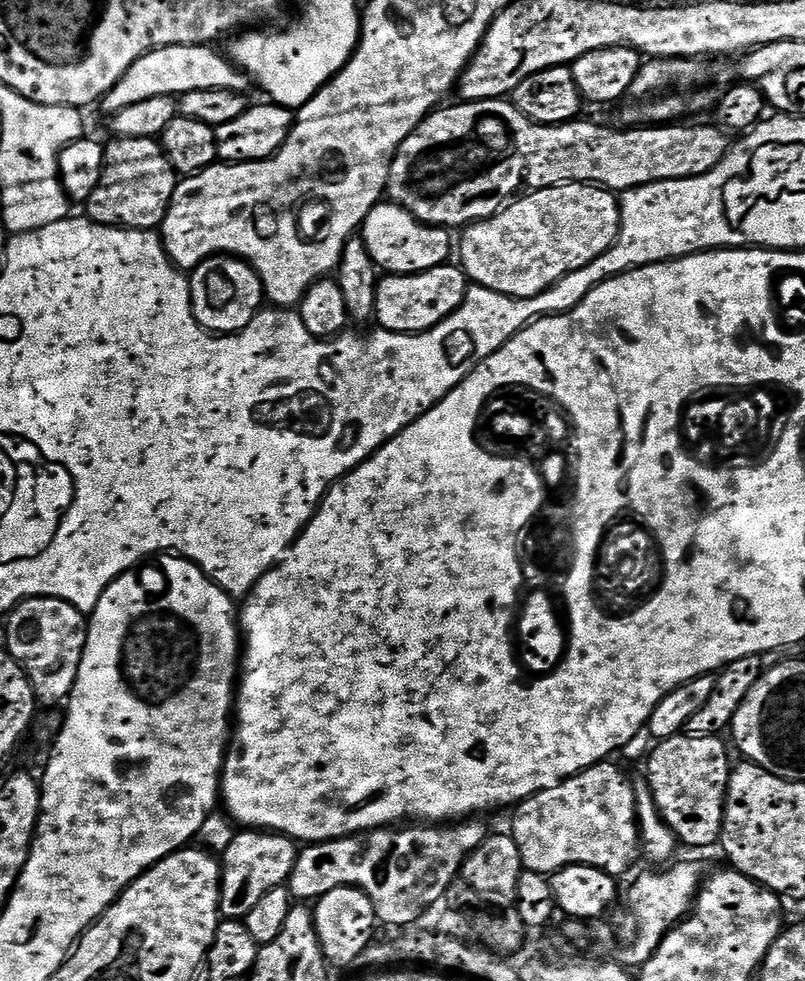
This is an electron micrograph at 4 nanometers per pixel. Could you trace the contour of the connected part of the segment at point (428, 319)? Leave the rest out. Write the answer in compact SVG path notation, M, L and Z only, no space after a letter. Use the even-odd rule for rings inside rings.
M455 263L439 264L413 276L385 275L376 288L374 320L386 332L425 332L456 310L468 293L470 281Z

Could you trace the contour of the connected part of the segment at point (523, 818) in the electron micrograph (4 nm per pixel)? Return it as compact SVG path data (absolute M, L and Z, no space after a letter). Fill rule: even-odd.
M612 762L585 768L558 786L521 800L515 812L510 834L518 842L518 854L529 872L551 874L571 864L585 864L620 878L641 855L634 784Z

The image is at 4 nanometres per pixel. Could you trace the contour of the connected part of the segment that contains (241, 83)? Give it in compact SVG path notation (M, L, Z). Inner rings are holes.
M179 44L155 48L146 53L109 92L104 95L102 107L108 114L122 110L126 106L134 106L134 102L146 102L146 98L155 96L171 96L179 98L190 90L234 90L247 93L250 88L248 74L237 68L227 55L215 52L215 47L206 44Z

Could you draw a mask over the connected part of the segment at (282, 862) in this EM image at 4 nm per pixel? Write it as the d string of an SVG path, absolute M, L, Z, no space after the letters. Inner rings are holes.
M240 830L235 833L233 841L222 853L222 867L220 869L220 915L226 920L243 920L250 910L261 900L262 894L270 894L270 890L283 888L288 883L288 875L294 870L297 841L278 832L267 830Z

